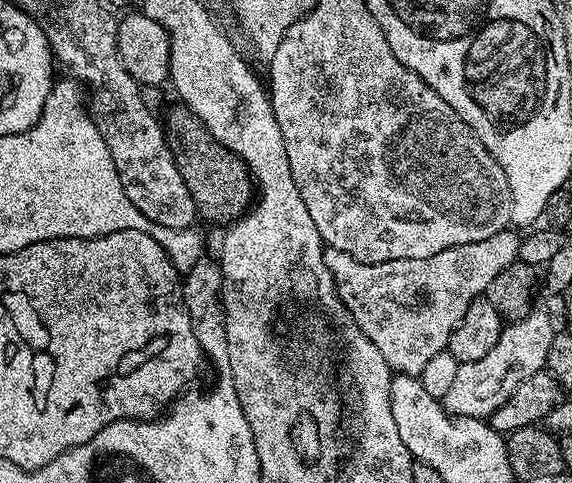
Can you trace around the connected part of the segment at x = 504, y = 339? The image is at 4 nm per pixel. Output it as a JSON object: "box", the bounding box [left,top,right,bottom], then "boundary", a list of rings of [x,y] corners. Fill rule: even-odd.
{"box":[443,306,555,418],"boundary":[[[541,306],[534,307],[521,320],[506,323],[501,329],[499,342],[495,342],[487,358],[479,358],[479,362],[458,364],[455,382],[448,388],[443,401],[445,411],[450,416],[489,418],[507,402],[520,383],[548,365],[554,335],[555,327]]]}

